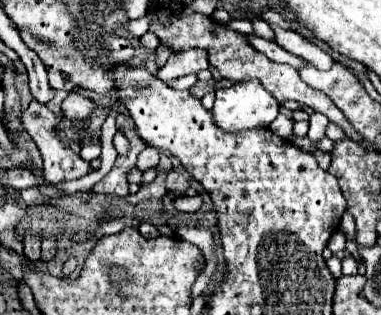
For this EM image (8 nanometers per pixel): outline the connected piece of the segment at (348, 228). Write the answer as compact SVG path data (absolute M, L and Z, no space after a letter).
M345 212L343 214L340 226L345 236L349 236L349 238L353 238L353 242L357 242L357 238L355 238L355 236L357 236L357 234L355 234L357 230L355 230L355 221L351 214L349 214L348 212Z

